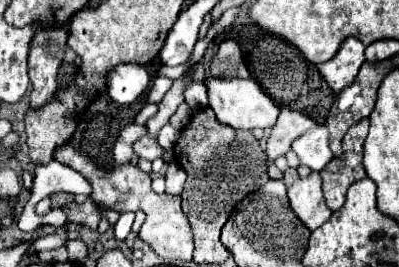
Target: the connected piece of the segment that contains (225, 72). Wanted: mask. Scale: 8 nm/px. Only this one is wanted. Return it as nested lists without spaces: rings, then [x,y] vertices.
[[[223,40],[217,48],[217,54],[211,58],[211,74],[217,78],[249,78],[241,48],[235,40]]]

